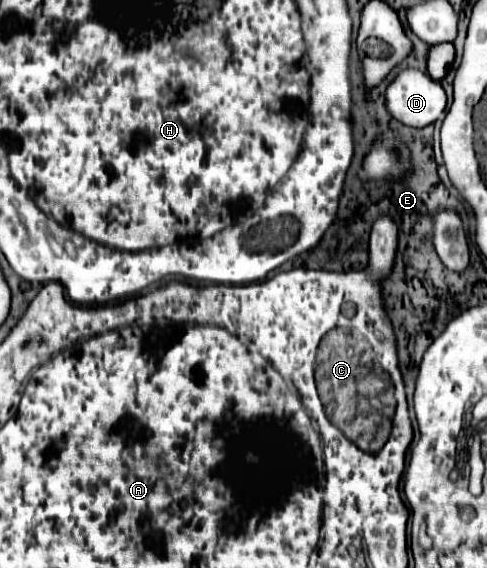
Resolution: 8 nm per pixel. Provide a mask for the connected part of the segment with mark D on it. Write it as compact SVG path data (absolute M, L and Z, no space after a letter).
M418 69L400 71L386 87L384 97L386 97L386 111L390 113L390 117L414 129L422 129L436 123L446 111L446 93L442 85L432 77L428 77L428 73L422 73Z

